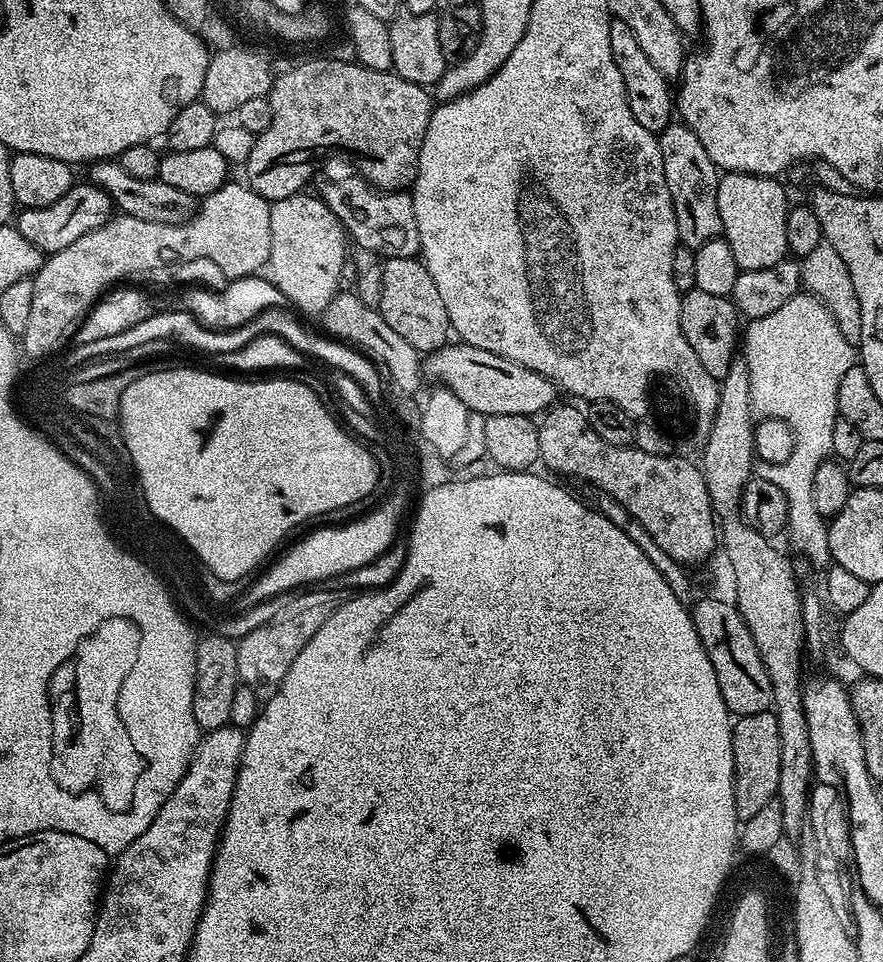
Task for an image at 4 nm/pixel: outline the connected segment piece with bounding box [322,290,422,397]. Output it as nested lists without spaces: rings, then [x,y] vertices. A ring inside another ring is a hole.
[[[340,290],[326,306],[322,313],[324,320],[323,331],[329,337],[338,341],[343,341],[355,349],[359,349],[365,356],[372,361],[380,372],[386,377],[387,383],[392,383],[392,388],[400,396],[409,396],[416,394],[422,381],[422,356],[395,332],[382,318],[382,314],[376,308],[366,306],[356,296],[355,291]]]

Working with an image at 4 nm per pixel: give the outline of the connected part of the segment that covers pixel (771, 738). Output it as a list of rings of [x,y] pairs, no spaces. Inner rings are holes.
[[[769,710],[762,714],[746,714],[732,726],[734,750],[734,802],[741,821],[754,818],[762,806],[777,799],[778,769],[782,766],[782,742],[778,734],[778,718]]]

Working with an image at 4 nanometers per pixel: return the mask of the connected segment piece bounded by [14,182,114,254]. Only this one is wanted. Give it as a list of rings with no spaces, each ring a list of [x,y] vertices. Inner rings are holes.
[[[73,183],[72,189],[62,194],[62,198],[58,198],[58,202],[53,202],[51,206],[23,209],[14,220],[14,226],[22,234],[22,238],[34,242],[34,246],[38,246],[41,252],[51,254],[66,250],[70,242],[78,242],[82,234],[90,234],[90,230],[111,220],[114,215],[112,199],[97,184],[83,183]]]

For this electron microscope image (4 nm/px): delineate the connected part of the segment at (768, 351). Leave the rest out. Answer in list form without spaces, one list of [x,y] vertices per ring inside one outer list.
[[[797,294],[779,310],[774,310],[774,314],[766,314],[766,318],[751,321],[747,327],[742,332],[742,360],[747,364],[750,374],[752,411],[757,417],[772,417],[788,423],[795,436],[787,460],[781,464],[767,465],[765,472],[762,472],[763,479],[774,482],[785,490],[811,490],[814,486],[814,474],[818,474],[818,466],[822,466],[822,462],[832,456],[834,422],[838,419],[838,386],[842,383],[846,370],[857,363],[857,349],[846,340],[830,309],[811,294]]]

